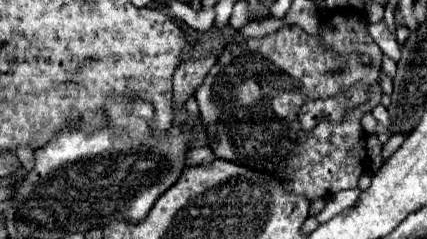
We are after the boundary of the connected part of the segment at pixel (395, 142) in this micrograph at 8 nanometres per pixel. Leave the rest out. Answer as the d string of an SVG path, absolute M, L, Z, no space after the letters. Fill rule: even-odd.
M394 135L394 137L390 137L390 141L384 145L384 149L382 149L382 157L384 157L384 161L382 163L386 163L386 159L402 145L402 141L404 141L404 137L402 135Z

